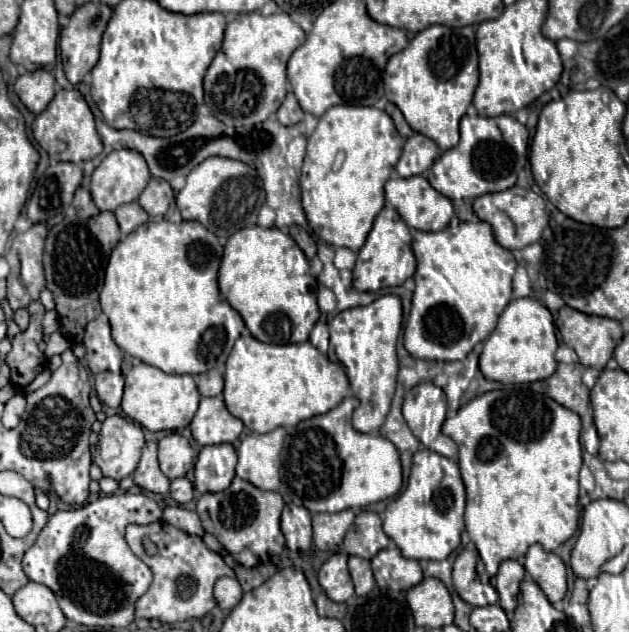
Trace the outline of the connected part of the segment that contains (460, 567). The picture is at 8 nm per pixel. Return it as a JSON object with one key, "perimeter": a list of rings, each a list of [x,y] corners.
{"perimeter":[[[463,549],[453,563],[452,579],[457,593],[463,601],[473,607],[496,603],[499,599],[496,589],[490,584],[482,584],[477,576],[477,551]]]}

